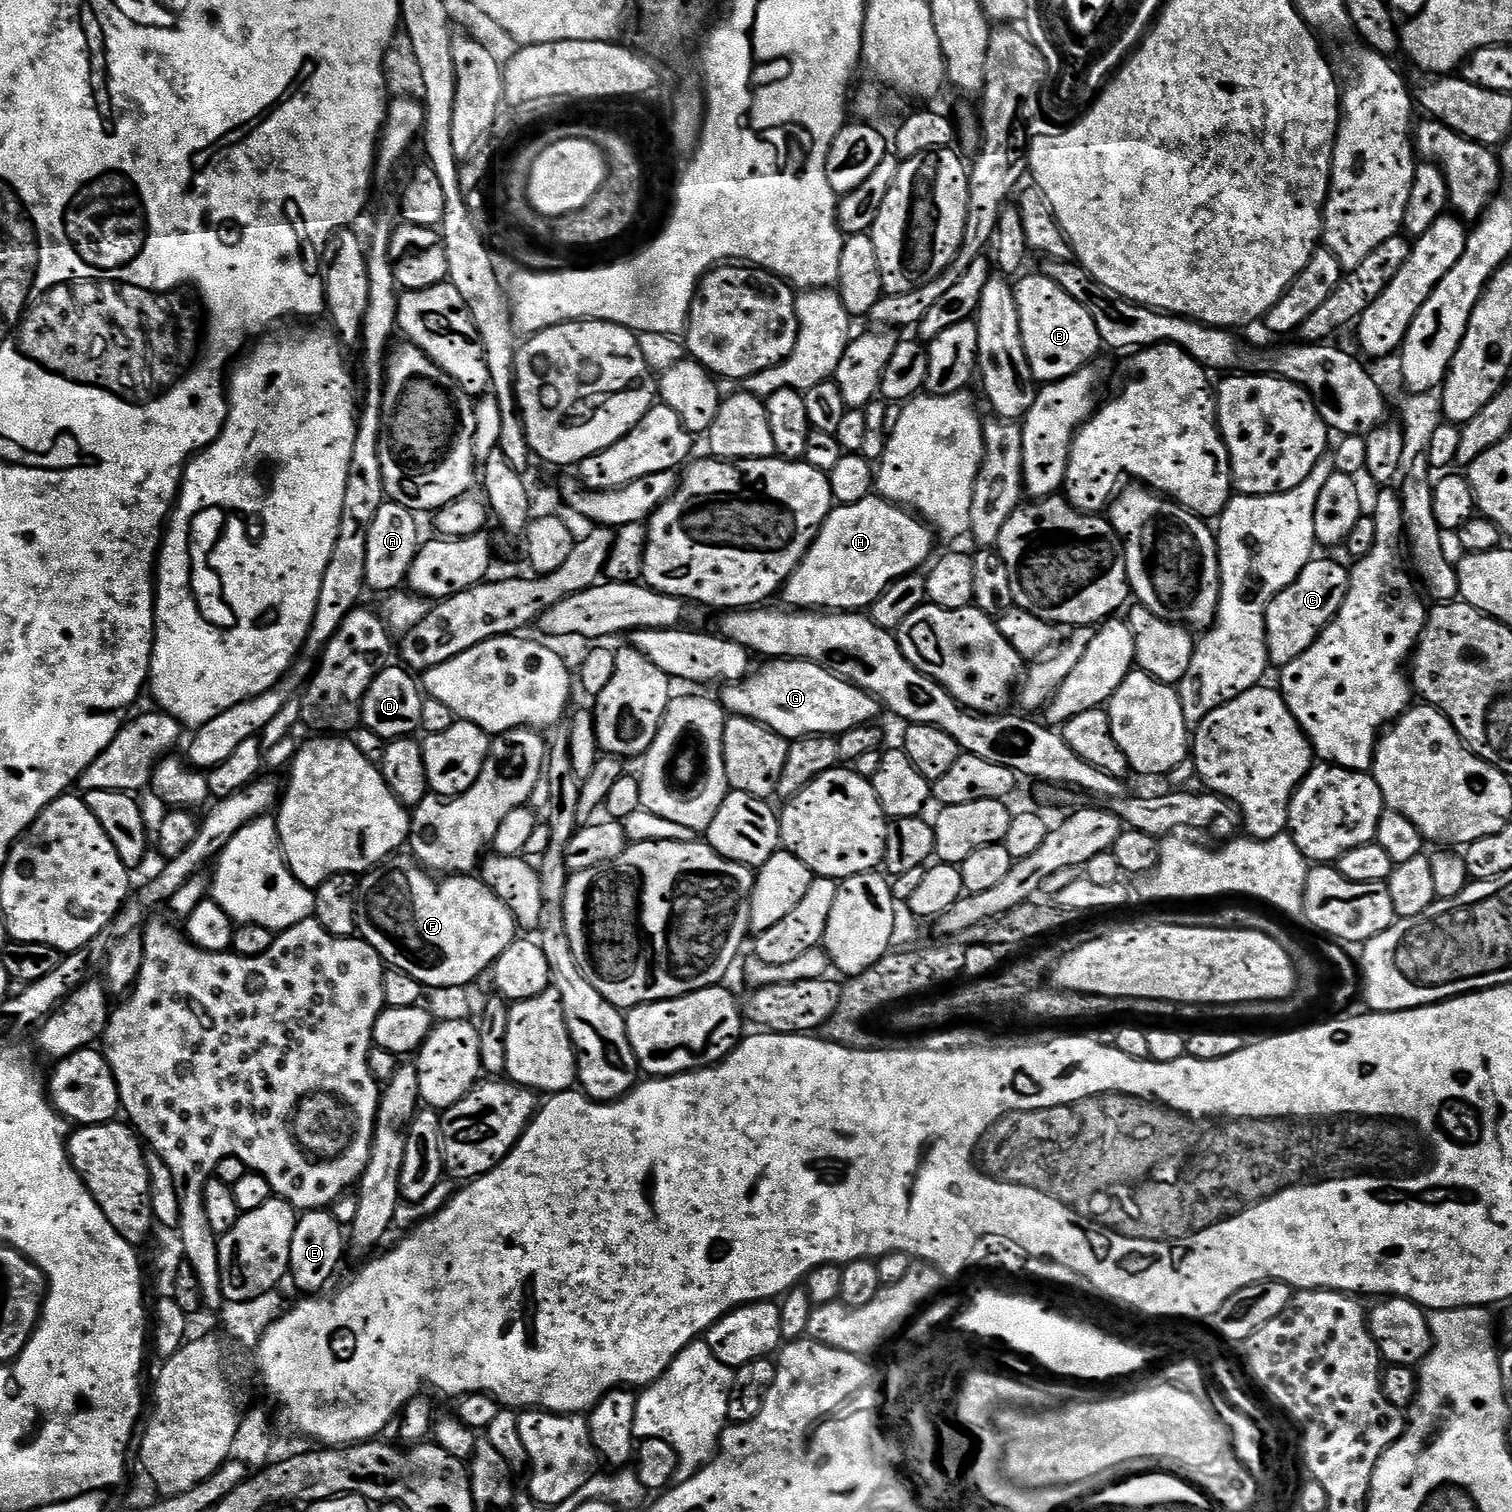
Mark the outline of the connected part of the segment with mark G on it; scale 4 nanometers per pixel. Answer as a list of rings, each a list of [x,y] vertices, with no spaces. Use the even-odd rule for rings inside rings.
[[[768,660],[765,665],[760,673],[757,671],[755,674],[749,674],[743,680],[736,681],[735,684],[724,684],[722,688],[724,693],[718,696],[718,700],[731,715],[756,720],[789,742],[800,740],[804,736],[839,737],[840,733],[846,730],[873,723],[877,719],[875,716],[882,712],[882,705],[875,696],[864,692],[858,685],[843,680],[814,662]]]

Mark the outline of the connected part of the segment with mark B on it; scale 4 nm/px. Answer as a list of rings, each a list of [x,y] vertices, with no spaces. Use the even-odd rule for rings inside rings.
[[[1023,276],[1015,281],[1014,287],[1022,346],[1026,350],[1033,380],[1041,385],[1052,384],[1074,374],[1079,368],[1089,367],[1095,361],[1092,359],[1102,352],[1098,326],[1094,326],[1092,315],[1049,276]]]

